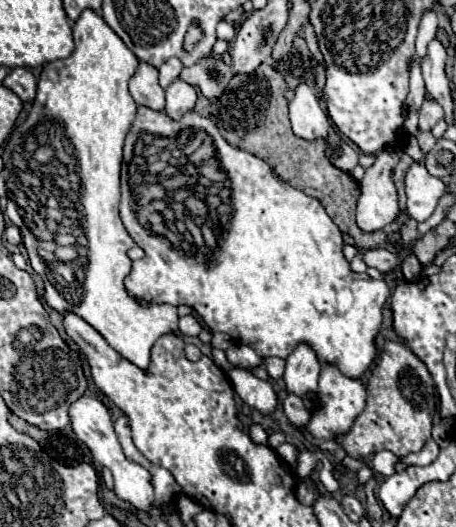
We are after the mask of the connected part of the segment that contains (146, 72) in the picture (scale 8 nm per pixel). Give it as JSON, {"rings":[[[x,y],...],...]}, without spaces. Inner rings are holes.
{"rings":[[[140,63],[130,79],[130,95],[138,105],[150,109],[164,109],[164,89],[158,83],[158,69],[148,63]]]}

